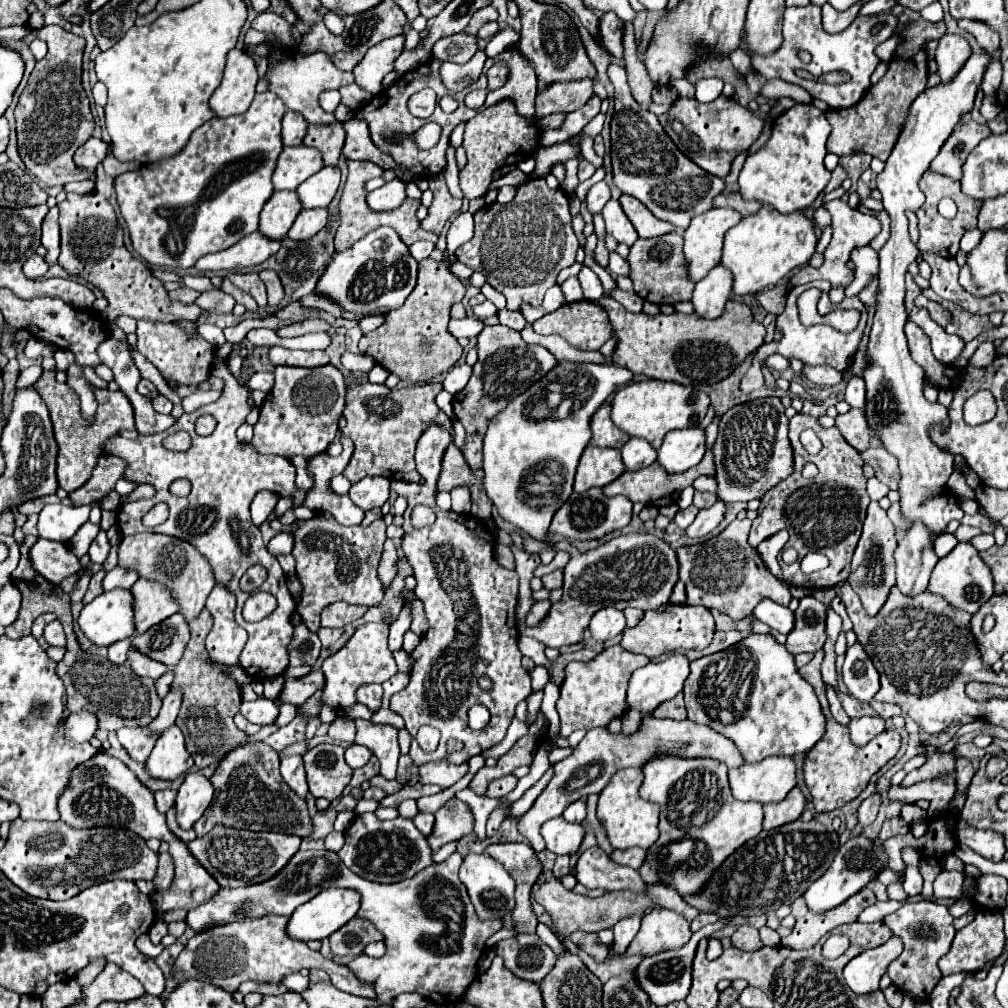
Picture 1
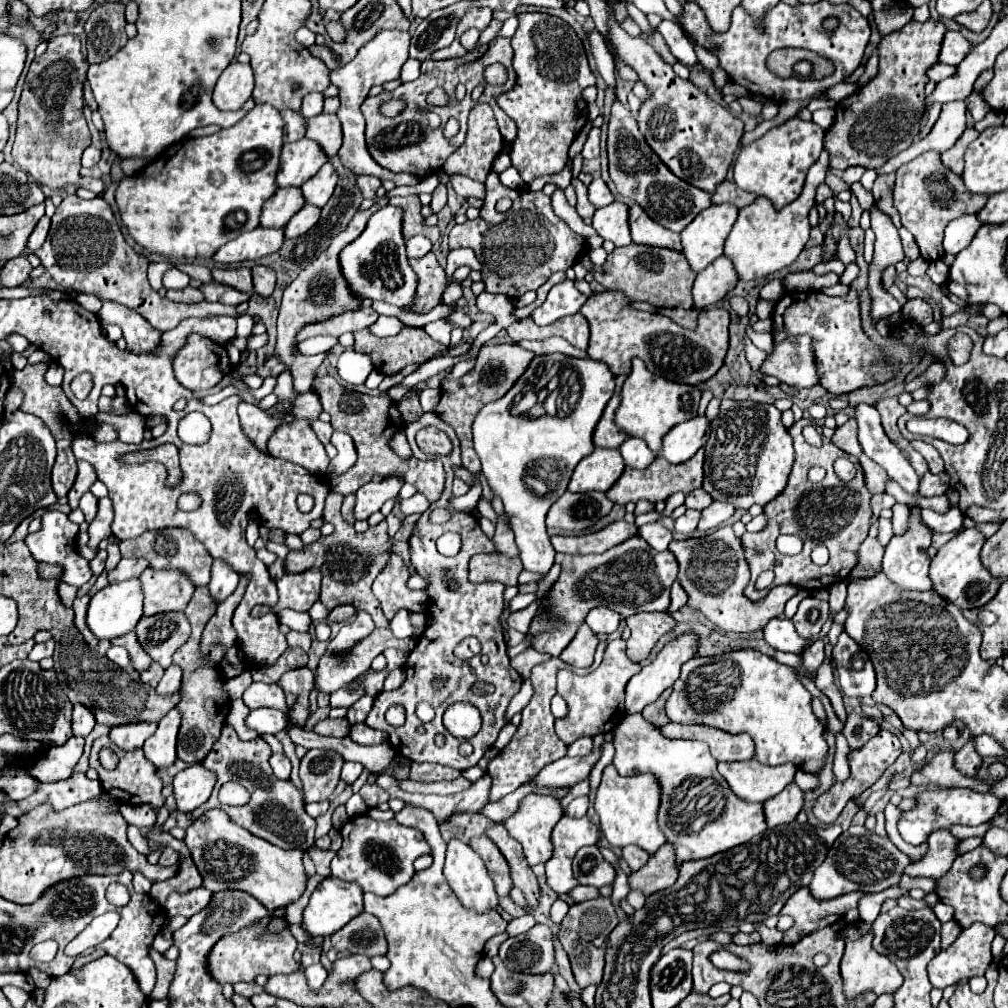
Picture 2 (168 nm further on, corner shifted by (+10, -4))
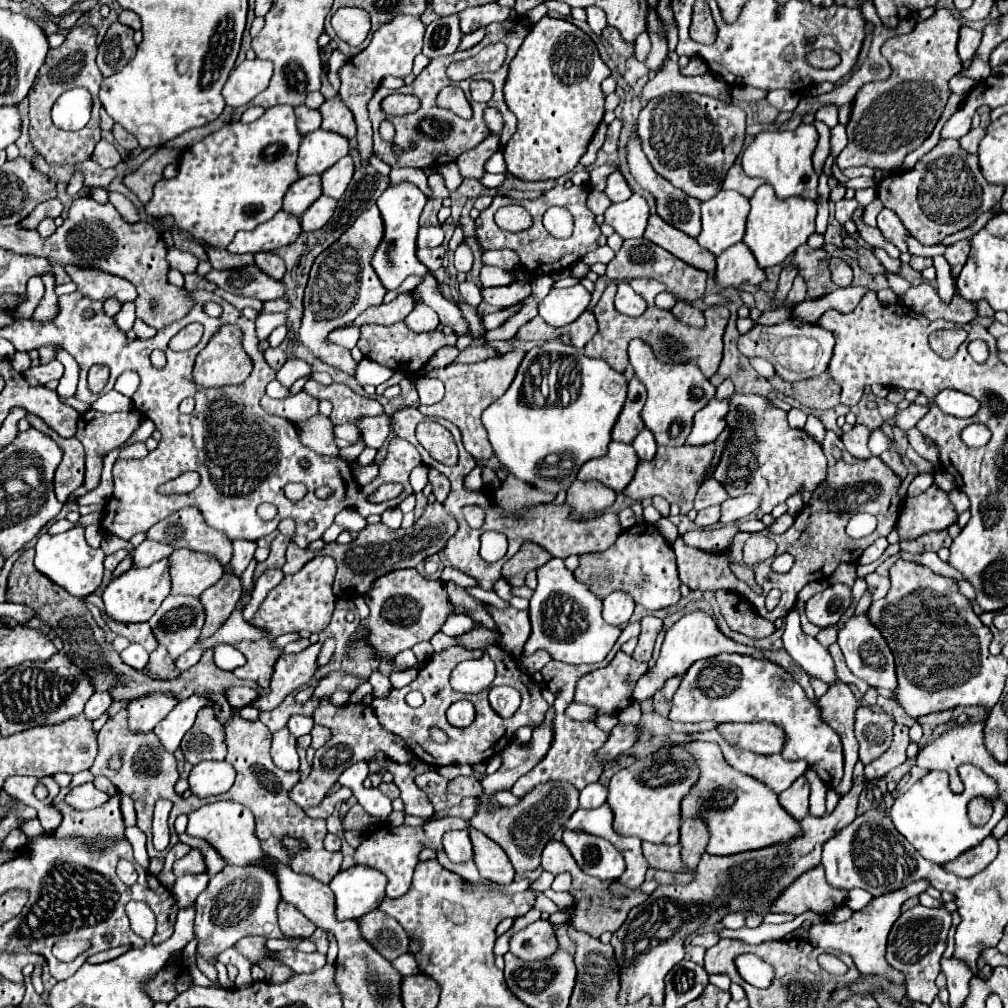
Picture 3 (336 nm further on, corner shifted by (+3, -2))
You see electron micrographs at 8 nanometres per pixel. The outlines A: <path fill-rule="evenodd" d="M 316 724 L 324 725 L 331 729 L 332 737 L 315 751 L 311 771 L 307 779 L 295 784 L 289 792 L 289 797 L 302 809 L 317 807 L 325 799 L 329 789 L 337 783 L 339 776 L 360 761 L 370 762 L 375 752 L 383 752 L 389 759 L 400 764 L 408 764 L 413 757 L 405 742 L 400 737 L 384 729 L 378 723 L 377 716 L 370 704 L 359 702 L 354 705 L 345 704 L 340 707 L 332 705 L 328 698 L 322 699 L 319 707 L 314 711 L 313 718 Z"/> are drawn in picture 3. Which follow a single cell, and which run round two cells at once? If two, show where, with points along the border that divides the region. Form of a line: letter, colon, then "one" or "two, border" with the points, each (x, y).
A: one

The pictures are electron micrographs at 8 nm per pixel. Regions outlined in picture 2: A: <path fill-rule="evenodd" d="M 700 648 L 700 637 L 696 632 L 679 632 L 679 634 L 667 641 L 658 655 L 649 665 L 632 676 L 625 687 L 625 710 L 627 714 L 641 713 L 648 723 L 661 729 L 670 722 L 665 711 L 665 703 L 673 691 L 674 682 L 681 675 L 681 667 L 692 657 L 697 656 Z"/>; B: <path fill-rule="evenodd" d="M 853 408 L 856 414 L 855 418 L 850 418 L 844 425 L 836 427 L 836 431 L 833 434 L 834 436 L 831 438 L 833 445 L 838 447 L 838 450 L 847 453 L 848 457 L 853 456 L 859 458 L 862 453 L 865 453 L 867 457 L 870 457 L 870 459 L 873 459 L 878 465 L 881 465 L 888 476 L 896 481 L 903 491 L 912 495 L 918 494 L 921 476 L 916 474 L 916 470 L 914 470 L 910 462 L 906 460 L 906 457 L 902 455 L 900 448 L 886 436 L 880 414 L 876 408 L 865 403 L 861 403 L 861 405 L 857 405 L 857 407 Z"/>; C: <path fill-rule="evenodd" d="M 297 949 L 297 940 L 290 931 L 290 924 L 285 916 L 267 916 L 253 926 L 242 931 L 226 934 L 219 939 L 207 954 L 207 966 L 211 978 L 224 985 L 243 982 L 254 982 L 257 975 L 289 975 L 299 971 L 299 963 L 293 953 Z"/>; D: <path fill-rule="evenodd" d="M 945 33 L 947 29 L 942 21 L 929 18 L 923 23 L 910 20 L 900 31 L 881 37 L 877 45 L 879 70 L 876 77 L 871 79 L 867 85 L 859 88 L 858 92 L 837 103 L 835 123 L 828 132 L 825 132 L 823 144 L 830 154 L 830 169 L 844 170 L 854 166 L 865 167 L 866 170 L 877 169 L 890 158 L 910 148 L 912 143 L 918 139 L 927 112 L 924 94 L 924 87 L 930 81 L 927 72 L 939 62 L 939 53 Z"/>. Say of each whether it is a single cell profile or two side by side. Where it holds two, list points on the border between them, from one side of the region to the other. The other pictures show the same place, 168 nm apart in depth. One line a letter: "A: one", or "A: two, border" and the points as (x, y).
A: two, border (672, 688), (667, 687), (641, 712)
B: two, border (855, 418), (857, 438), (863, 452)
C: one
D: one

